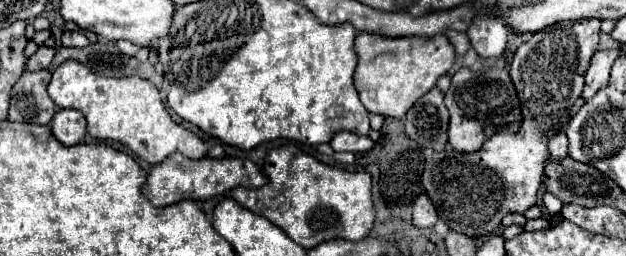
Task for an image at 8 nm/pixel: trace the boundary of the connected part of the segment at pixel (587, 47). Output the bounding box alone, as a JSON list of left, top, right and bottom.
[422,18,602,238]

